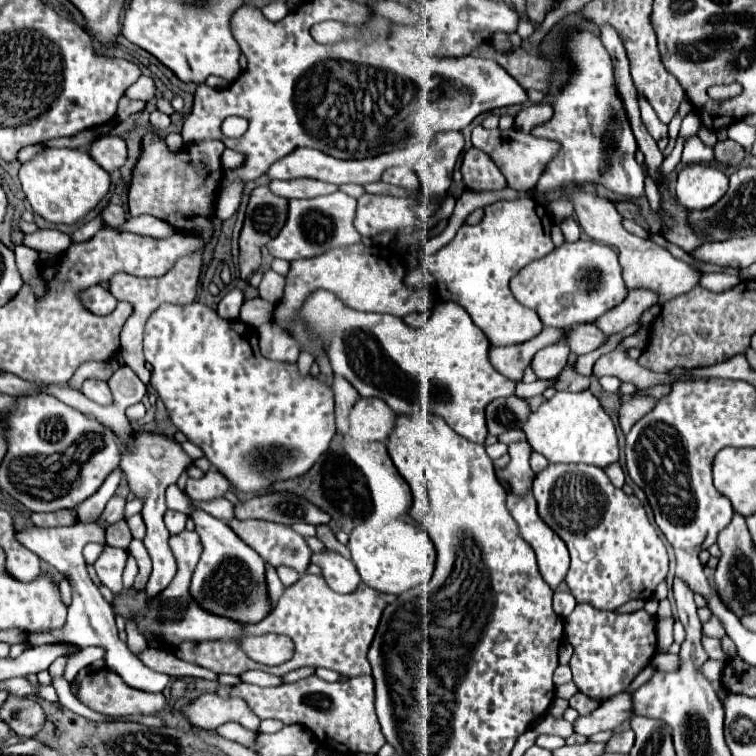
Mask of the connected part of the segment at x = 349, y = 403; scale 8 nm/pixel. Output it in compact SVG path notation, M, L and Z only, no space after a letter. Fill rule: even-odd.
M334 377L332 381L334 387L334 395L336 395L336 425L338 425L338 433L348 437L348 427L350 427L350 409L354 407L354 401L360 399L358 391L342 377Z

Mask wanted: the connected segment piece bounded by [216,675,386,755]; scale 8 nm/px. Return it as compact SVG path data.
M316 675L300 679L296 683L282 683L278 687L258 687L250 683L238 685L218 685L216 695L220 697L242 697L248 707L260 719L280 719L286 725L300 723L306 725L318 743L330 745L336 753L378 753L386 743L378 717L374 711L374 681L372 675L360 675L346 681L326 683Z

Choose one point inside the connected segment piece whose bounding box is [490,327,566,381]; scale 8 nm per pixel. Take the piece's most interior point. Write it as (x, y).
(511, 360)

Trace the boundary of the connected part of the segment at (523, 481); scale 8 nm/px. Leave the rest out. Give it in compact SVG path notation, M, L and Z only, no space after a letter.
M522 441L522 443L508 445L508 453L510 453L512 461L506 467L498 469L496 477L508 493L526 497L526 493L532 493L532 481L534 481L534 473L528 465L528 457L530 457L532 449L526 441Z

